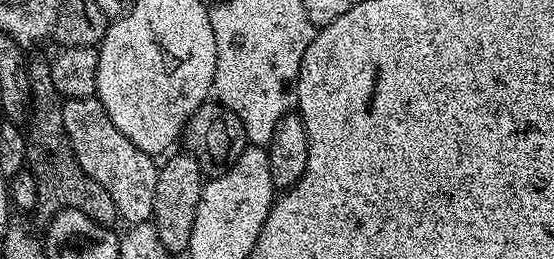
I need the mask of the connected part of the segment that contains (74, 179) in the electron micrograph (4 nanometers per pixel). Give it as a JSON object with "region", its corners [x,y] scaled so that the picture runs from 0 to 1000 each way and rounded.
{"region":[[[52,236],[49,259],[58,344],[58,436],[47,475],[47,641],[69,695],[69,788],[63,822],[74,826],[79,849],[92,849],[106,811],[139,811],[155,819],[155,834],[162,834],[162,849],[177,849],[177,865],[208,876],[213,830],[206,772],[199,772],[199,741],[191,741],[184,710],[168,695],[152,660],[148,633],[141,633],[141,602],[134,602],[134,571],[112,463],[116,394],[97,340],[92,251],[85,236]]]}

